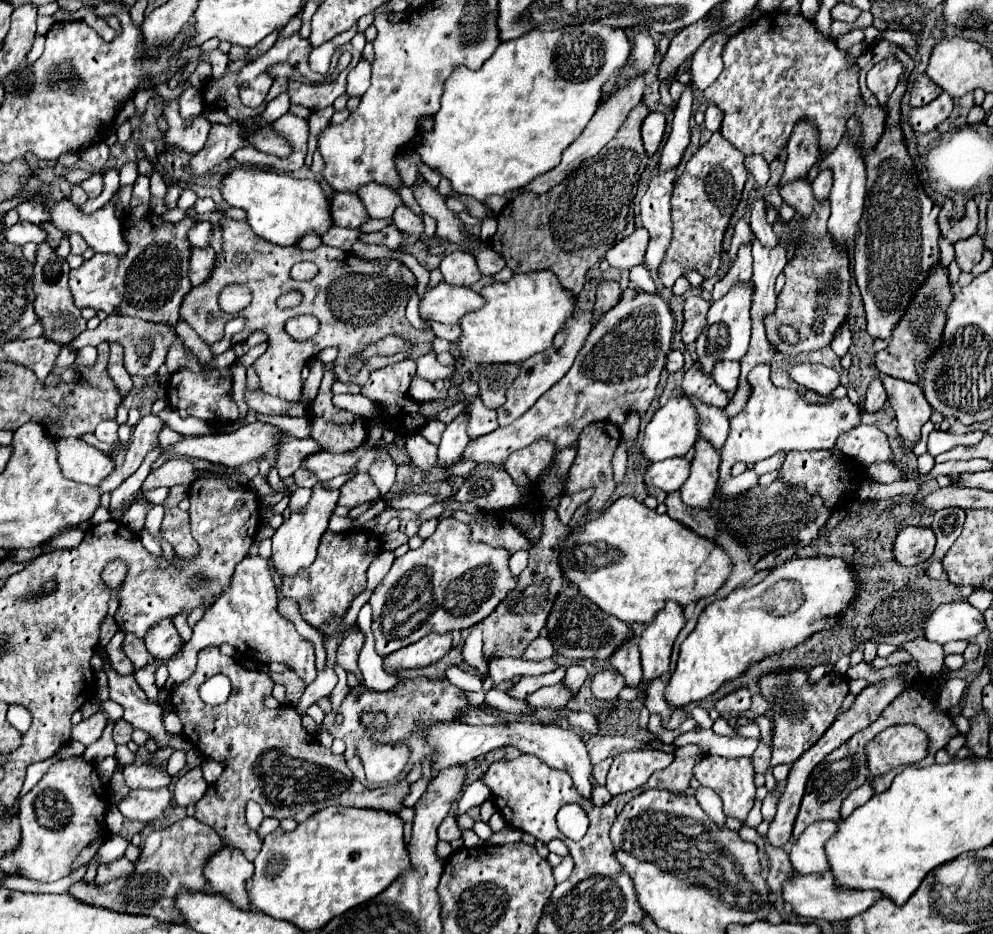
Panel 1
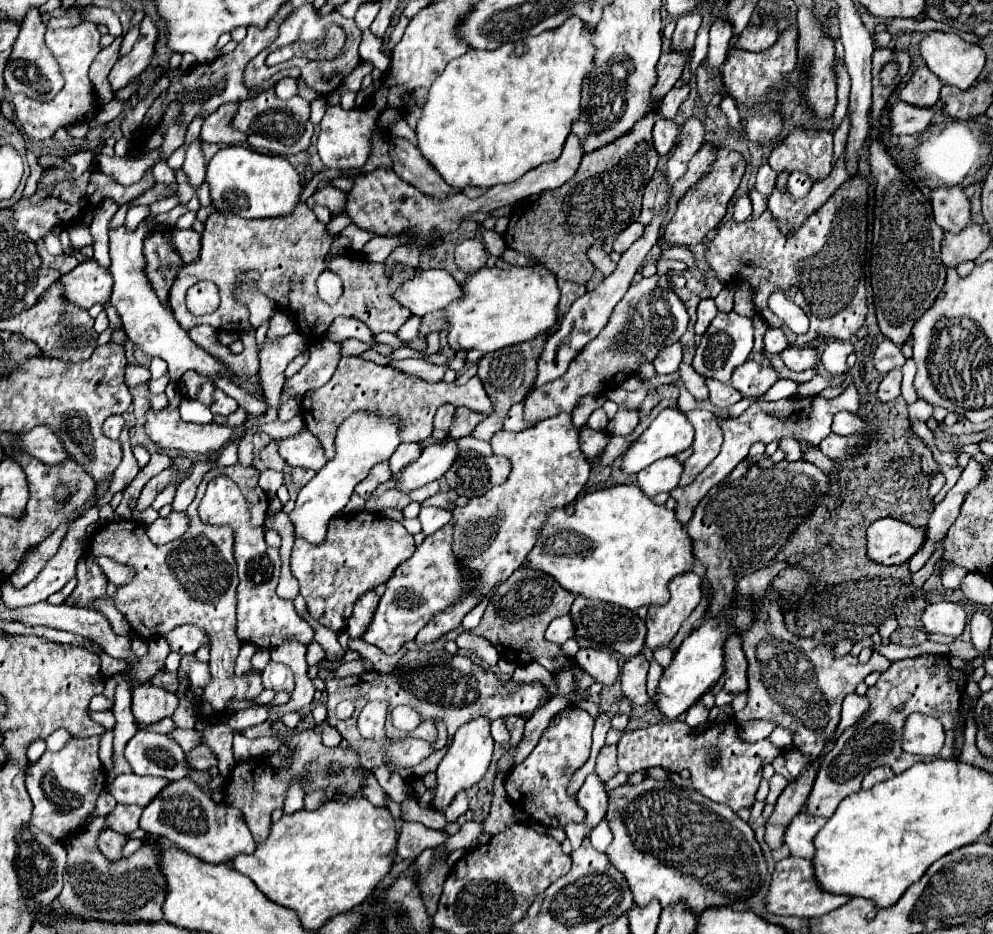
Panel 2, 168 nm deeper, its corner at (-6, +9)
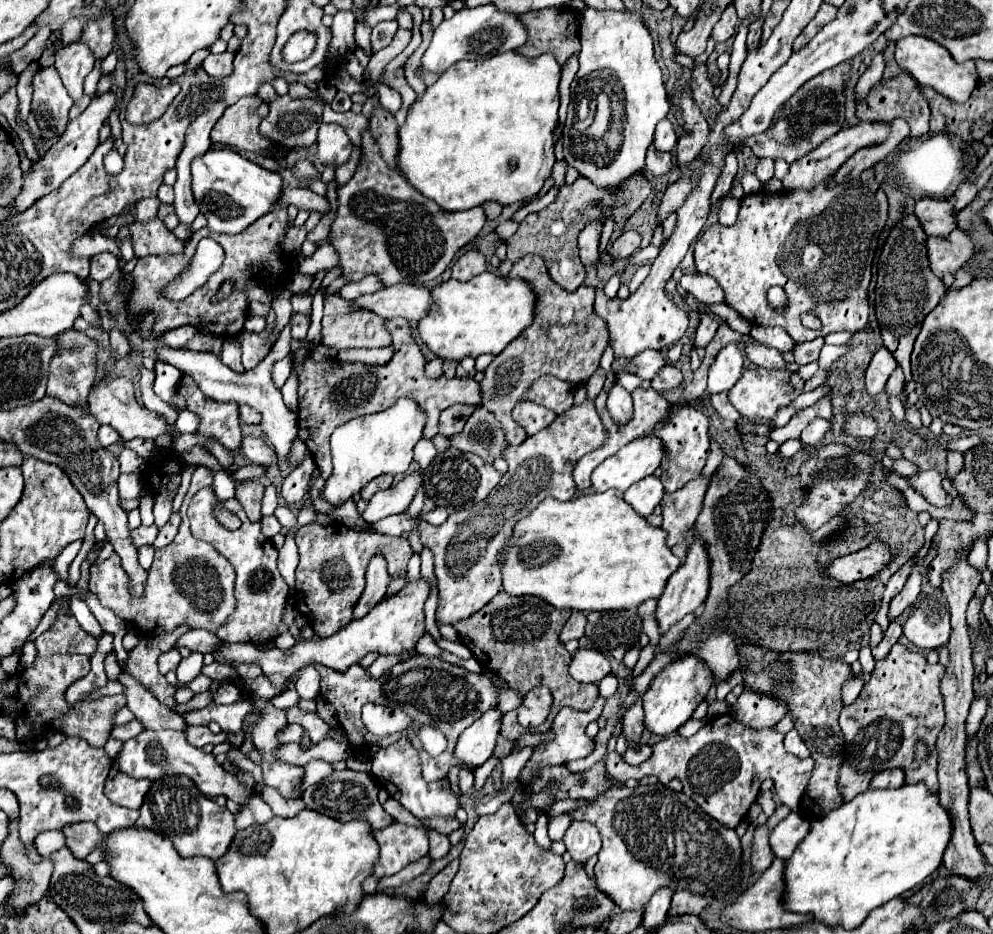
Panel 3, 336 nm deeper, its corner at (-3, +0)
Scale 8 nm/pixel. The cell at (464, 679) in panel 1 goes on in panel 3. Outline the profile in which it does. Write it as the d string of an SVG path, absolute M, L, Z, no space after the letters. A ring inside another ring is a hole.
M426 632L420 640L418 640L418 644L416 644L416 652L418 654L428 654L428 656L440 656L444 650L434 642L434 638Z

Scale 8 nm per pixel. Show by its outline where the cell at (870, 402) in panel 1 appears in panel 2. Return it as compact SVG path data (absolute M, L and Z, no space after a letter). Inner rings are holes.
M893 369L883 377L877 397L879 397L879 401L885 403L885 401L897 399L899 395L901 395L901 369Z

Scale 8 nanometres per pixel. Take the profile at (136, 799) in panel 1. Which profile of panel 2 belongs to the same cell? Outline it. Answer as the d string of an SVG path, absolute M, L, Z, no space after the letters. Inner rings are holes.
M135 773L129 775L119 775L111 785L109 791L111 795L125 805L141 805L147 807L147 803L151 803L151 799L155 799L155 795L159 795L159 791L167 785L169 781L163 777L139 777Z

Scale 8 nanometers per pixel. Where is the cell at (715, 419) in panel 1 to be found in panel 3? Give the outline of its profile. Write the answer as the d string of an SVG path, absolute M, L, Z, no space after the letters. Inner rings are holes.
M666 364L660 372L660 376L656 376L656 380L652 380L652 388L656 388L662 394L662 392L682 386L682 382L684 382L684 374L676 366Z

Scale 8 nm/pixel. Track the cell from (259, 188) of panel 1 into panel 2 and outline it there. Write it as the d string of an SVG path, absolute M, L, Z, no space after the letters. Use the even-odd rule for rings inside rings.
M227 145L213 155L207 163L205 183L209 185L213 205L223 215L239 215L243 219L289 215L303 191L297 171L285 157L263 155L241 145Z

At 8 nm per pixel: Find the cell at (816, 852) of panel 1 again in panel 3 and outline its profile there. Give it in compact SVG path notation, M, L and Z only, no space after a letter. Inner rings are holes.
M790 812L770 834L772 852L778 858L788 860L808 832L810 832L810 822L802 814Z

